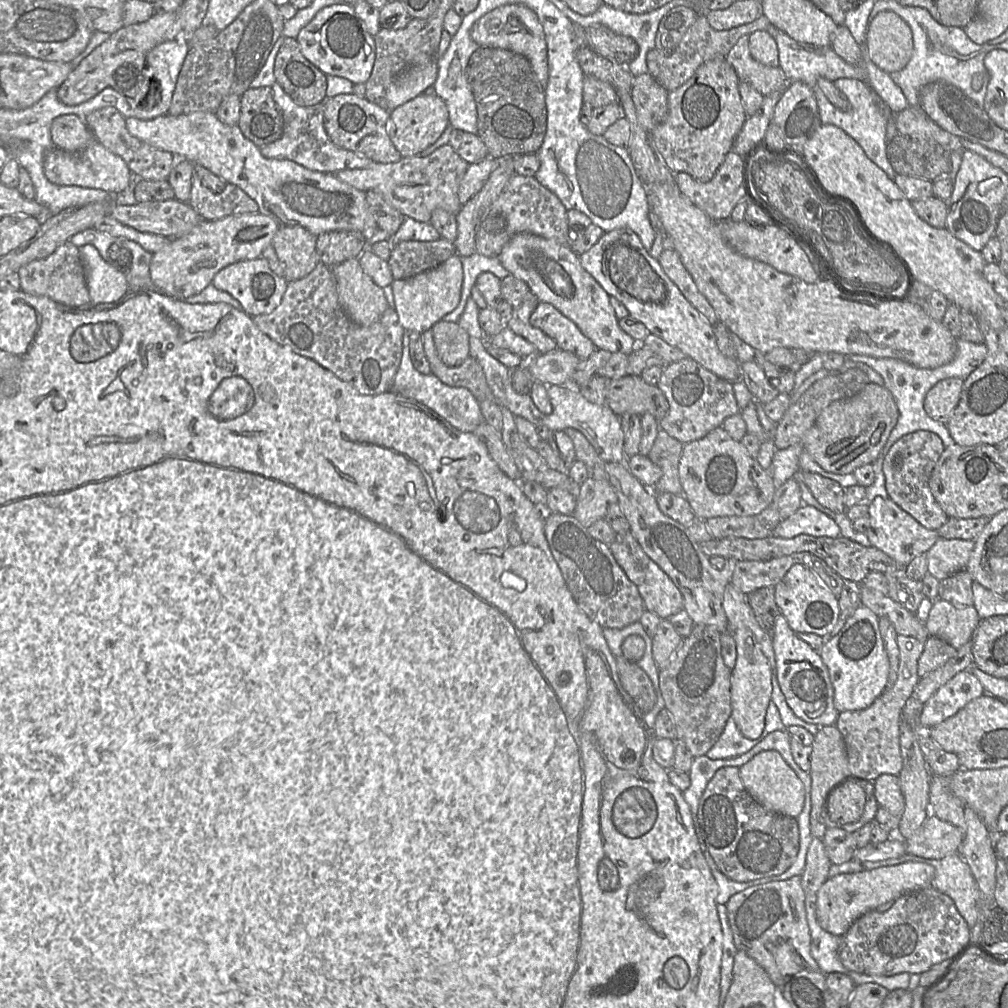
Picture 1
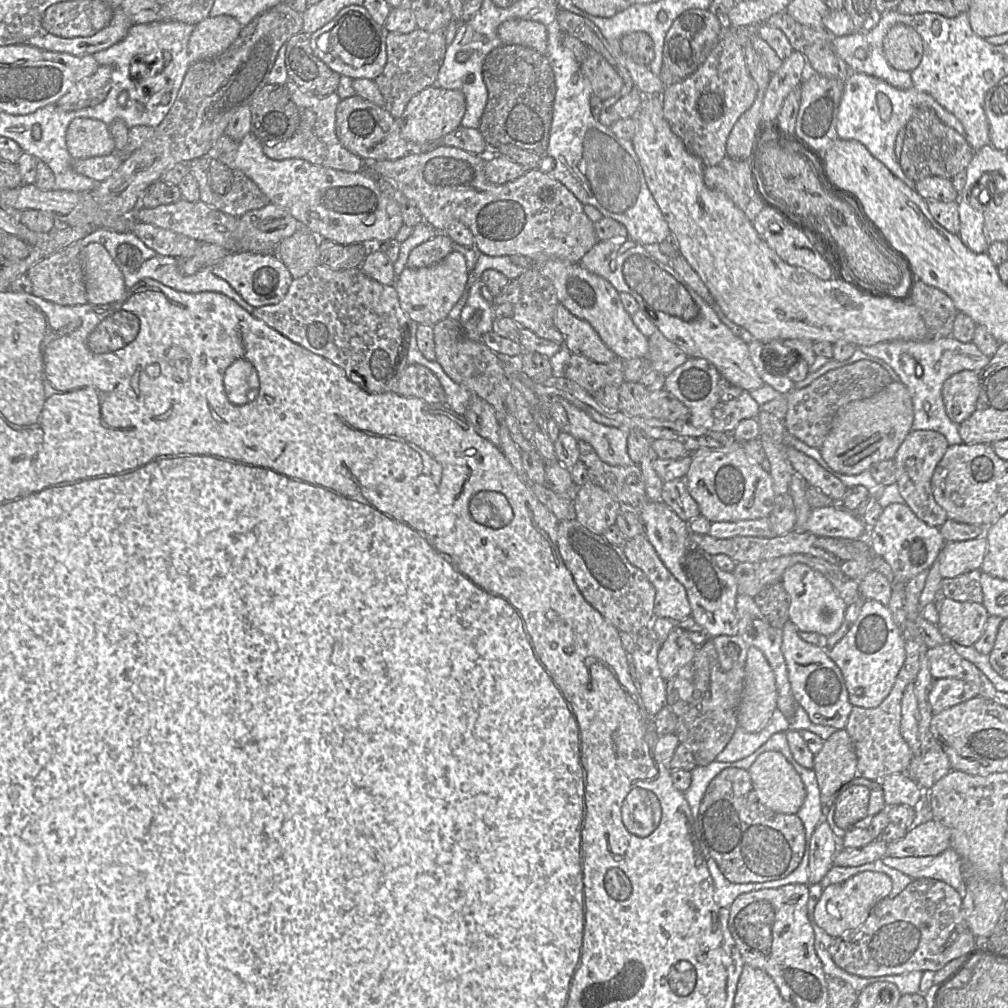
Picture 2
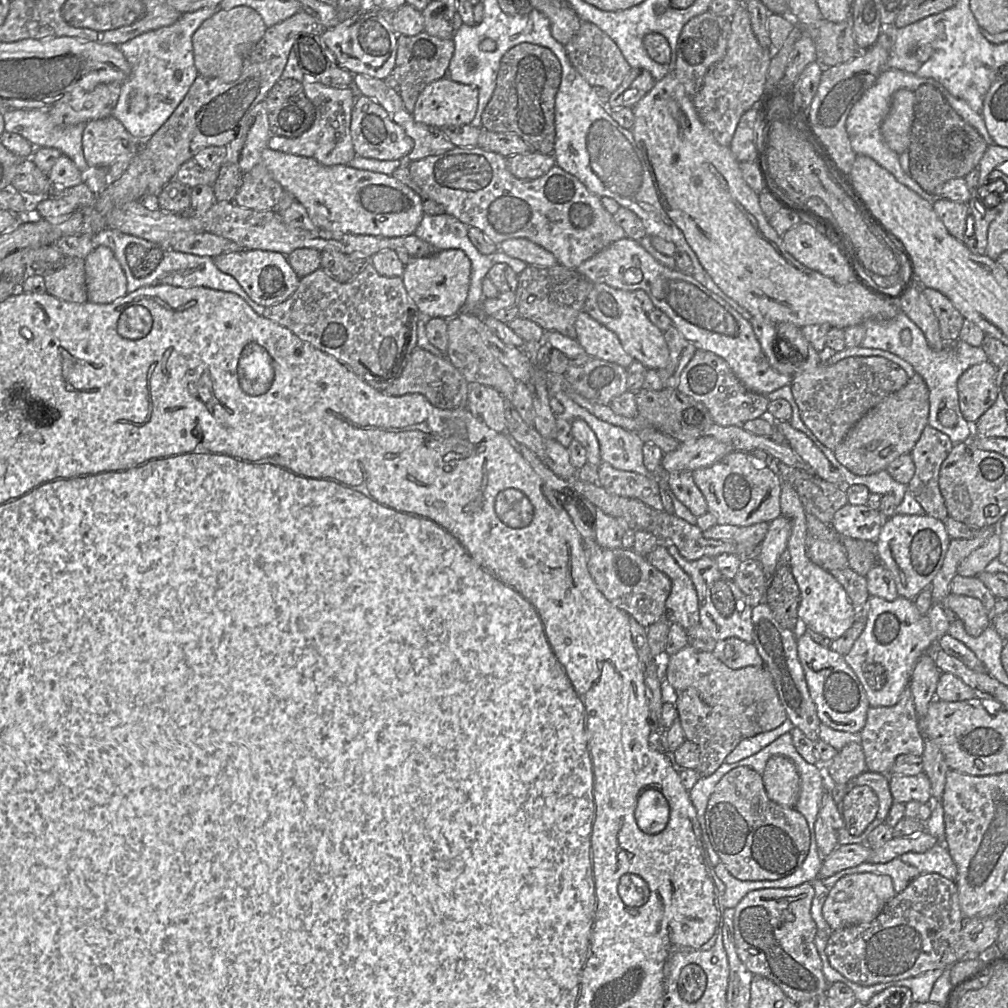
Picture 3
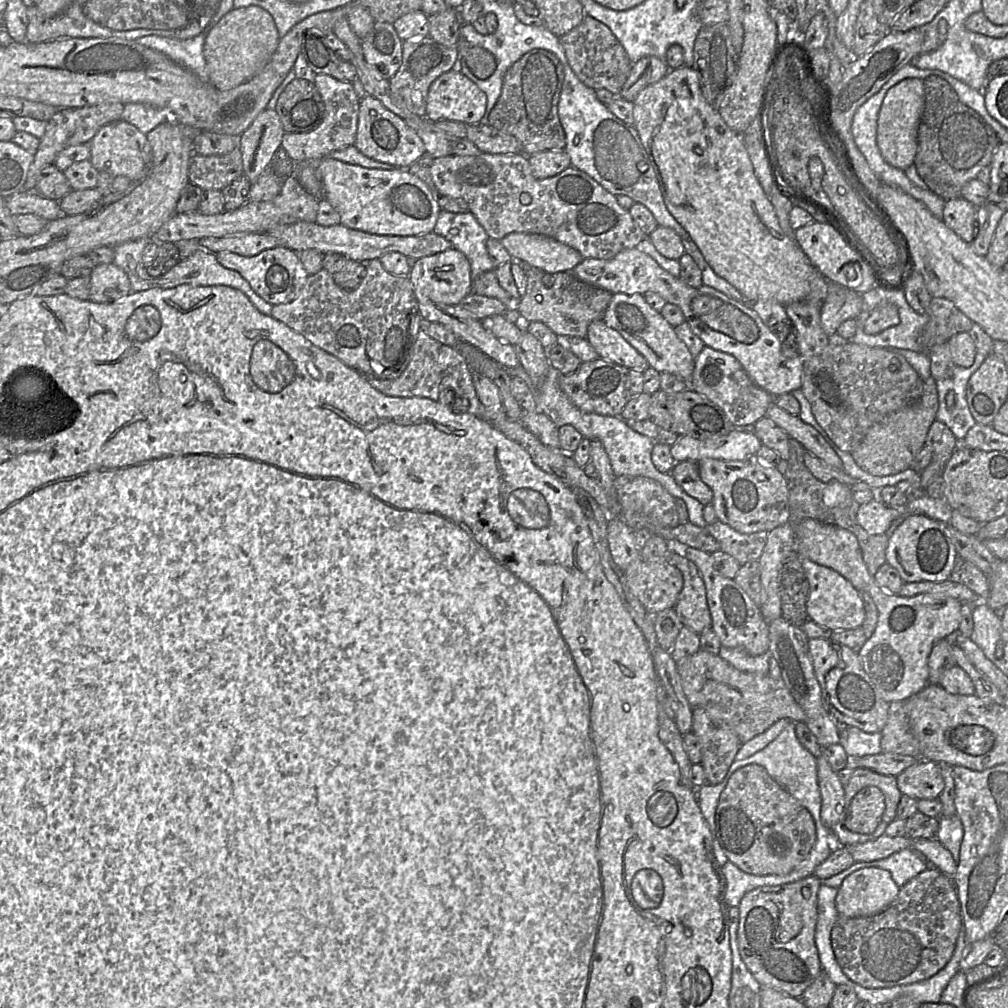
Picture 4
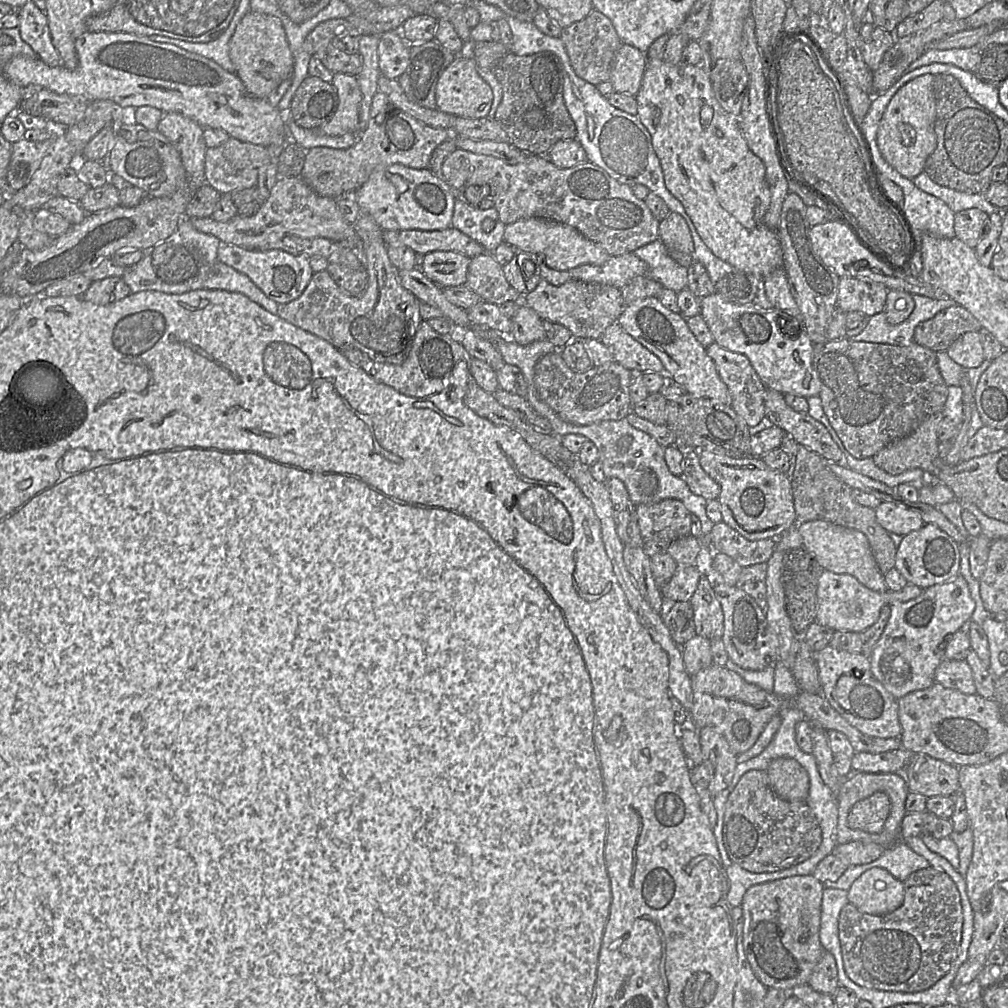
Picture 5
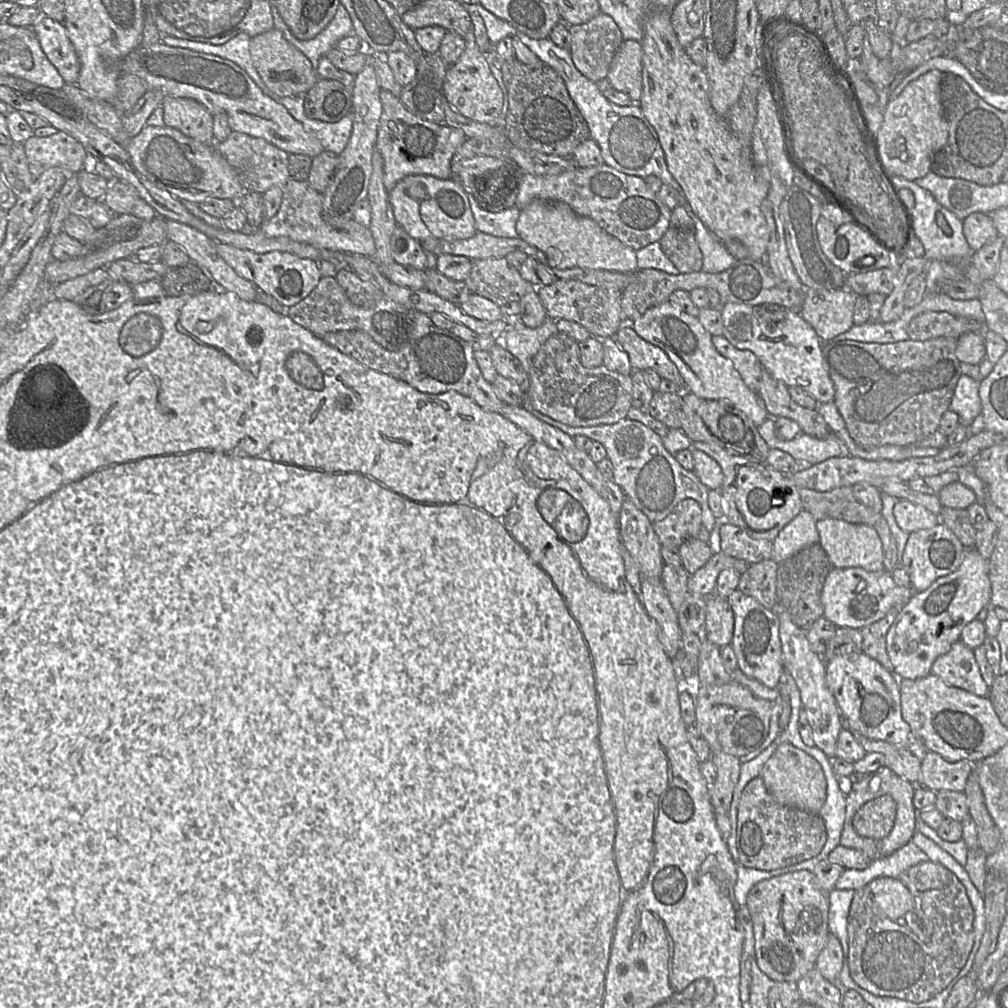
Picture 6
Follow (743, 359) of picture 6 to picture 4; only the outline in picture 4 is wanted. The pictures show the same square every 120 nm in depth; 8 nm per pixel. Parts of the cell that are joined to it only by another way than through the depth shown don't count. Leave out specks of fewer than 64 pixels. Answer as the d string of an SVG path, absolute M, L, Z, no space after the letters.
M705 346L695 358L695 367L688 389L706 396L717 404L735 428L755 424L766 416L769 406L774 402L774 397L751 380L734 356L709 346Z

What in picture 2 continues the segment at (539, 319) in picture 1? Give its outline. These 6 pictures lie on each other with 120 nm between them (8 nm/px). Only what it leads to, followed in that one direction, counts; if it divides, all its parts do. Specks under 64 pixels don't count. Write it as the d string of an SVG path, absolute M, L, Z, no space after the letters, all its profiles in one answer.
M562 304L557 306L553 321L564 337L563 346L571 354L585 356L597 363L609 363L617 357L589 322L577 318Z

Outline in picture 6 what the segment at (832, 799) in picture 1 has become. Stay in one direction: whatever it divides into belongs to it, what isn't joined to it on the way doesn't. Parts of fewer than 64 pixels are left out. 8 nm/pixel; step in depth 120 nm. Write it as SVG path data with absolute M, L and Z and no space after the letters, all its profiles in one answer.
M880 795L864 803L853 816L853 828L862 836L880 840L892 830L897 805L891 795Z

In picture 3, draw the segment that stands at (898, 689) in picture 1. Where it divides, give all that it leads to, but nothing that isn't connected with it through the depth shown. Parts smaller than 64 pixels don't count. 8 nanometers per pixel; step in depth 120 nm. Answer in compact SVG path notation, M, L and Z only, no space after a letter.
M906 687L898 702L893 706L871 707L868 709L864 727L859 732L866 770L888 774L899 755L910 754L922 756L925 739L919 729L918 715L913 695Z

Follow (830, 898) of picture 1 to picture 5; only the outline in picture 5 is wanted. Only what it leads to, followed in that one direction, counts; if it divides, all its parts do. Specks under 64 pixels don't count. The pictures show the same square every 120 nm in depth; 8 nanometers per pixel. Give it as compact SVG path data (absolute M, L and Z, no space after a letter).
M874 867L862 873L847 890L848 902L867 914L887 914L899 908L905 897L904 882L889 871Z

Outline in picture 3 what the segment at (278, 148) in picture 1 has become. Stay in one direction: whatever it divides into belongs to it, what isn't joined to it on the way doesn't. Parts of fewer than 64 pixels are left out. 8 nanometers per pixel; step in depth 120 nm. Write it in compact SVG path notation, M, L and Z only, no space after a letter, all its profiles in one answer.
M301 82L306 96L315 106L316 116L309 130L296 138L272 136L267 148L308 158L313 158L322 165L348 165L356 156L353 148L350 125L355 97L349 87L335 88L318 82Z

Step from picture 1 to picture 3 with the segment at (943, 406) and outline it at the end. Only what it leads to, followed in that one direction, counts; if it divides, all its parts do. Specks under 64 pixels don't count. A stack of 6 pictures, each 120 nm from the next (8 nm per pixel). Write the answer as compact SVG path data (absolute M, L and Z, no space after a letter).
M984 362L968 368L958 379L959 408L963 418L972 424L995 403L997 386L995 378L998 368Z

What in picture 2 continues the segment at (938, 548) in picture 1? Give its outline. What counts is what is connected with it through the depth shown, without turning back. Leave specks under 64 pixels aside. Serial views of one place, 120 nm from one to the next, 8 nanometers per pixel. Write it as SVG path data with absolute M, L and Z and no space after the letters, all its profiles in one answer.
M985 534L971 540L946 542L936 559L939 561L942 578L954 578L973 570L980 570L987 547Z

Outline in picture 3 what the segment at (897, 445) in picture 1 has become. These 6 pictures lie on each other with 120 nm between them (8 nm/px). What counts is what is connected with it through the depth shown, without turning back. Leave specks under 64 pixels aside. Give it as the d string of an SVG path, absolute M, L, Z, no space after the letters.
M926 426L910 452L915 472L907 484L908 490L926 515L941 521L948 517L948 512L939 488L939 472L953 447L946 434Z

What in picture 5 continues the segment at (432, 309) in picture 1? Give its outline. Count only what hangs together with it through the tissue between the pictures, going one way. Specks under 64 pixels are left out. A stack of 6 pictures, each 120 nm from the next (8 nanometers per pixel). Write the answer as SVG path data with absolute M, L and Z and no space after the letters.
M435 251L424 255L419 268L442 289L466 284L470 260L457 252Z

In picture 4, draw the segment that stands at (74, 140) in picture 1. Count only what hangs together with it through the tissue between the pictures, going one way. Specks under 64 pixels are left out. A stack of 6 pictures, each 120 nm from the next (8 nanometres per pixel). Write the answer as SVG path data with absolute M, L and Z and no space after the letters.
M119 120L101 127L89 144L91 164L99 173L105 172L112 178L125 176L132 182L137 182L145 176L150 165L151 147L146 134L128 122Z

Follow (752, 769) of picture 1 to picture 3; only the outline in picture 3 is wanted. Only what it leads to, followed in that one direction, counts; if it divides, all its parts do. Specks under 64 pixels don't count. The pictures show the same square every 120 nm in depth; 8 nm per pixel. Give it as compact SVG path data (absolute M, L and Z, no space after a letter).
M782 755L770 757L761 776L772 801L782 806L796 806L800 794L800 777L791 759Z

